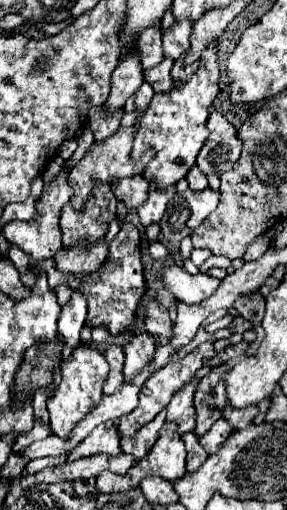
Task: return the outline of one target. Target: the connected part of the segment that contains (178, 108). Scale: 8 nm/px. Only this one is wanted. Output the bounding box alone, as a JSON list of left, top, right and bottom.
[131,41,219,187]

